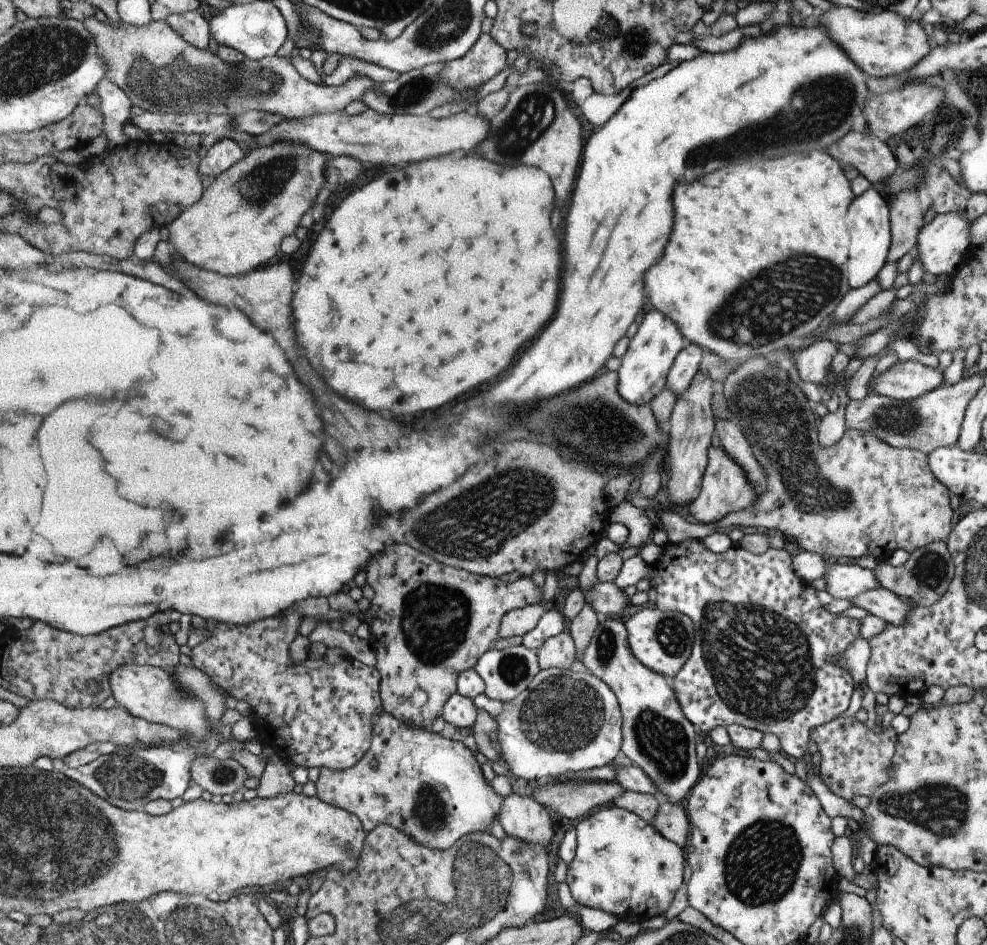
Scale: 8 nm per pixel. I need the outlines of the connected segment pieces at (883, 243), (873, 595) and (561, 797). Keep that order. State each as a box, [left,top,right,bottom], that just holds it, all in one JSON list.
[[845,186,891,290],[851,588,911,628],[529,780,625,818]]

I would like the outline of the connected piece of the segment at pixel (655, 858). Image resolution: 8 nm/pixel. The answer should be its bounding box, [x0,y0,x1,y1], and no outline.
[565,808,683,922]

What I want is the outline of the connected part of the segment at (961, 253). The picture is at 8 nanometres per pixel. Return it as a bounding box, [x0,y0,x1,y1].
[917,212,971,278]

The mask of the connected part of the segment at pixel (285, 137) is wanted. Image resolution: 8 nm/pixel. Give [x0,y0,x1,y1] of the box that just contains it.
[257,110,491,166]

